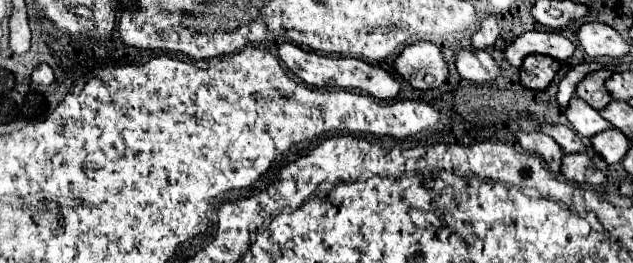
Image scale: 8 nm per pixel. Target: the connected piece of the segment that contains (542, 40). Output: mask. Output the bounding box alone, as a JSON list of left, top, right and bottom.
[506,32,576,68]

